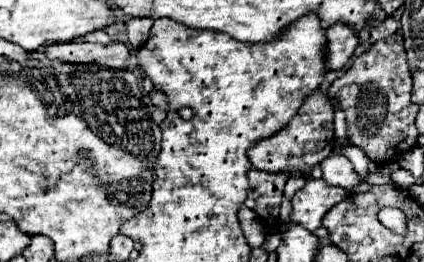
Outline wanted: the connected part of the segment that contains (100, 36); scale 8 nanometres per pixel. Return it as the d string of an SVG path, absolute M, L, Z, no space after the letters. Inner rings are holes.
M95 31L95 33L87 33L85 36L74 39L72 42L103 43L103 45L107 45L107 43L111 43L111 39L105 31Z

